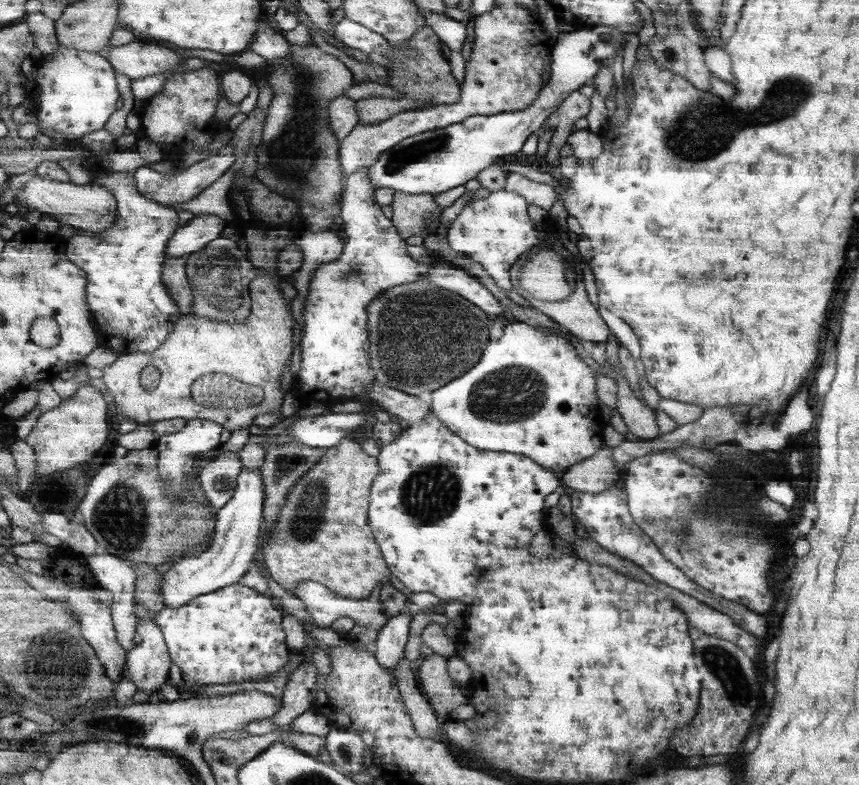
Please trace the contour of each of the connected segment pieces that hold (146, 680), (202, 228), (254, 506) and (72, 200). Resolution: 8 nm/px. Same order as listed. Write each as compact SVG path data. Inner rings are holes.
M139 622L137 634L143 638L141 644L133 650L129 650L129 662L127 662L127 674L137 684L139 690L143 690L147 696L153 696L163 684L169 682L169 668L173 662L167 638L163 630L153 622Z
M207 214L207 216L197 216L189 226L183 226L175 232L171 238L171 244L167 248L167 256L171 258L185 258L191 254L201 252L205 246L209 246L213 240L221 238L225 232L225 226L231 226L225 218Z
M261 468L243 470L233 500L217 514L217 532L209 550L201 550L197 556L179 558L163 578L159 592L169 608L183 608L199 596L241 584L241 580L255 566L255 560L259 560L265 528L265 500L265 480Z
M37 174L25 184L25 188L19 192L13 204L21 208L21 212L35 208L35 212L39 212L41 216L49 214L49 216L55 216L59 222L69 224L75 230L79 228L79 230L95 232L95 234L107 232L117 222L117 198L105 186L97 186L93 182L85 186L77 186L71 182L57 182L57 180L41 178Z

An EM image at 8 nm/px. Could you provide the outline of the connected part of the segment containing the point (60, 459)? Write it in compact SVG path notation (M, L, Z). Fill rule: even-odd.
M83 386L73 398L63 400L63 404L55 410L41 412L37 426L25 438L37 452L37 474L33 478L33 488L43 486L45 476L53 472L65 472L69 468L81 466L81 462L89 462L97 456L97 452L109 440L109 396L97 386Z

